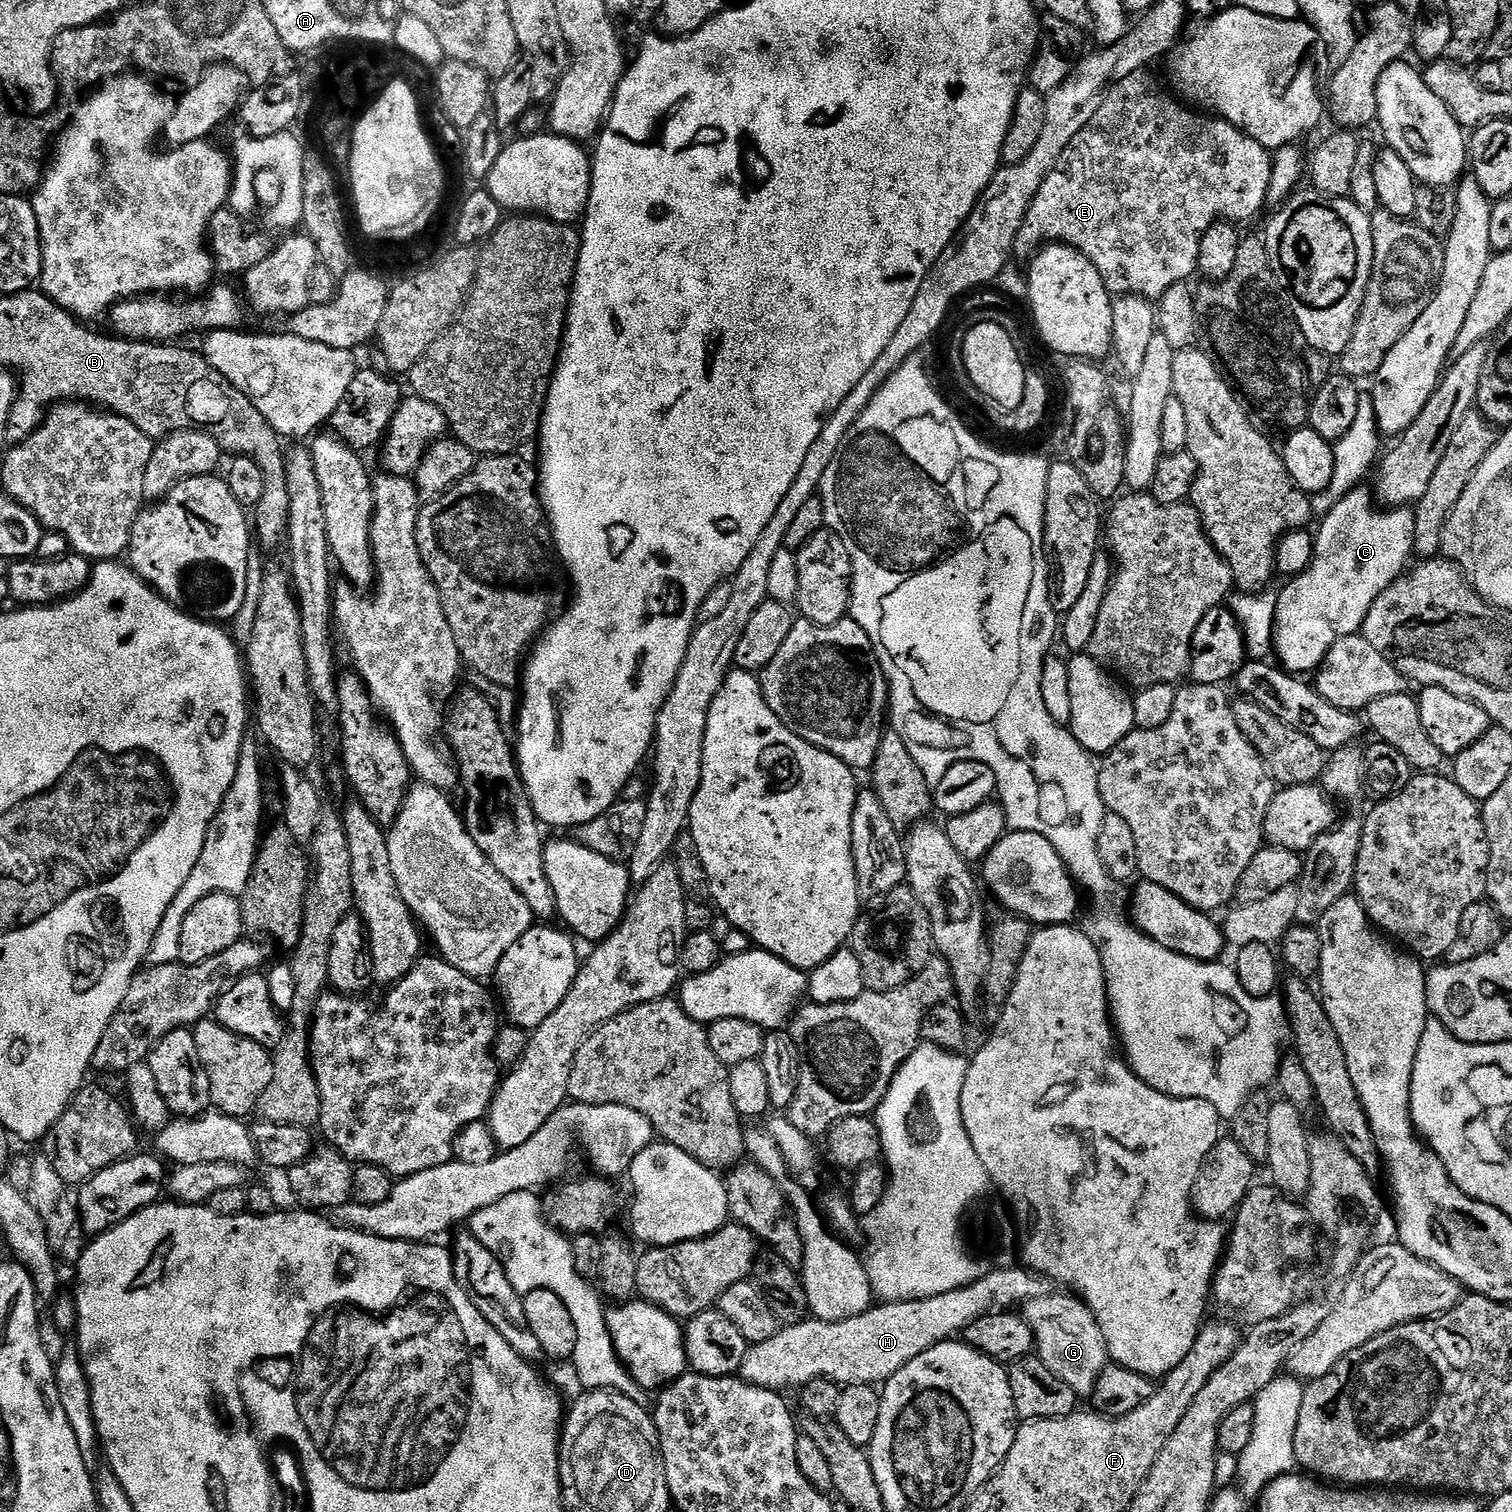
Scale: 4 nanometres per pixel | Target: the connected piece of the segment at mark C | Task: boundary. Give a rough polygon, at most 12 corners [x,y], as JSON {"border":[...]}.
{"border":[[1355,487],[1278,592],[1274,656],[1315,673],[1413,559],[1415,511]]}

